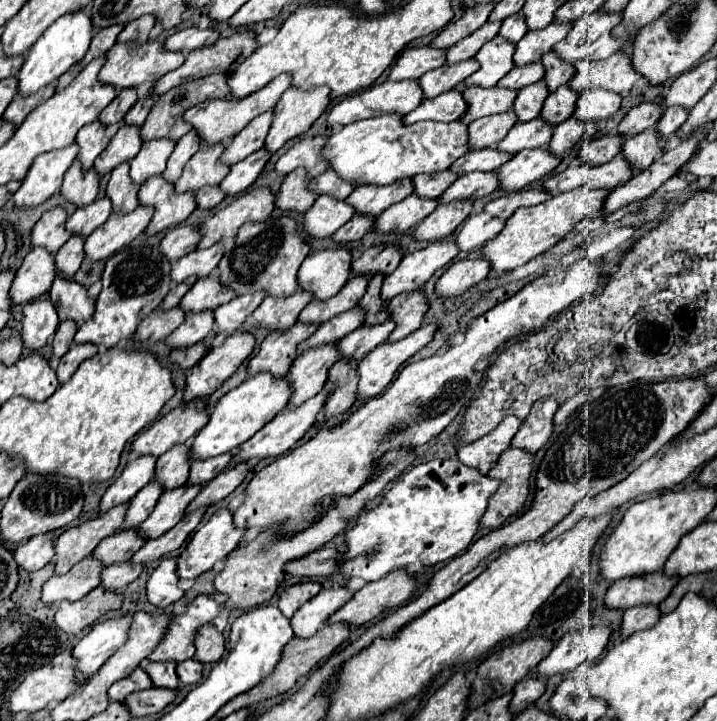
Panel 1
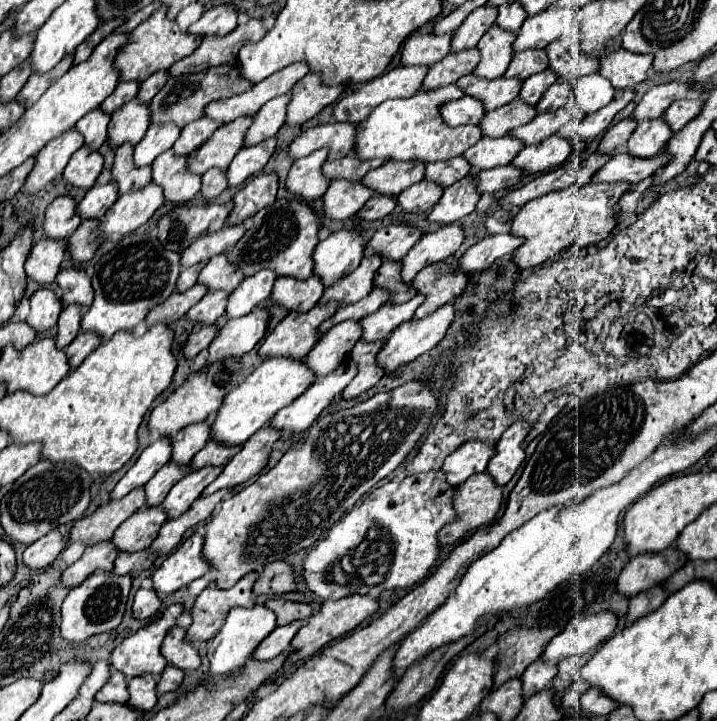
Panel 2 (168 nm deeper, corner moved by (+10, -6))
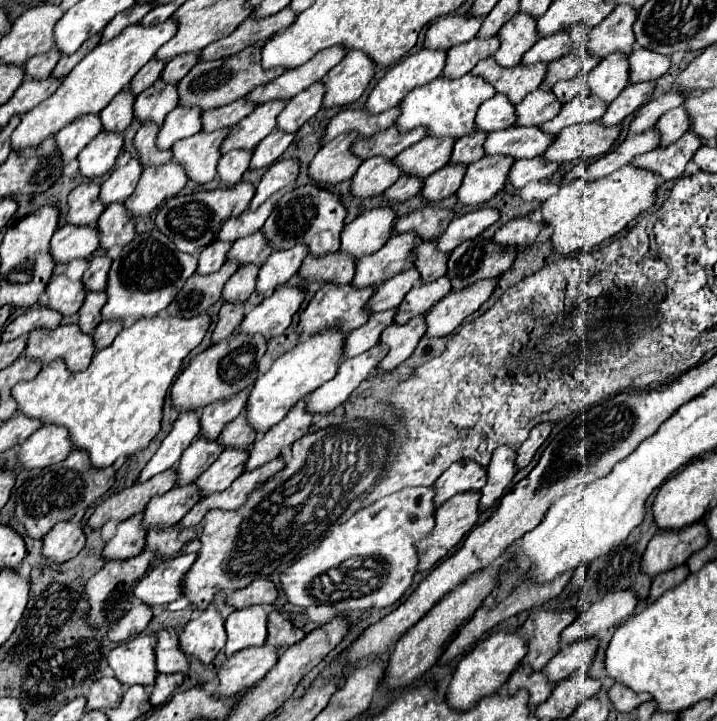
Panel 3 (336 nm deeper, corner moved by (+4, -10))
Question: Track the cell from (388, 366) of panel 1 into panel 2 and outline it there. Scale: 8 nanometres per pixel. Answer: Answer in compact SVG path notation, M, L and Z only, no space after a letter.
M449 302L421 320L409 320L401 324L385 340L381 352L377 352L375 360L377 366L383 368L385 374L391 374L399 366L405 366L417 356L433 350L445 336L451 320L453 320L453 304Z

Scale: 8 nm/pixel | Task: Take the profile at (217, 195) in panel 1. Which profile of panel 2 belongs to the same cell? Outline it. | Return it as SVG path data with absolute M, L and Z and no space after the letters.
M211 168L209 172L203 174L203 182L201 182L201 196L211 202L215 200L223 190L227 188L227 180L225 180L225 172Z

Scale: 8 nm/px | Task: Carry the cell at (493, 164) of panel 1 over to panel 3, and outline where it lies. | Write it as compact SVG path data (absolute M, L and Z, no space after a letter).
M511 126L499 132L489 132L485 140L485 154L509 154L515 160L541 156L555 136L541 132L541 126Z

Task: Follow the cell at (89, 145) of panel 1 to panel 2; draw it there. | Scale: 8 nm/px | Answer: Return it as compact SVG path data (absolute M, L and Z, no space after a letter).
M99 108L95 112L89 112L87 116L83 116L77 122L77 132L85 138L85 146L89 146L91 150L99 150L101 144L107 140L107 124L109 124L109 116L103 114Z

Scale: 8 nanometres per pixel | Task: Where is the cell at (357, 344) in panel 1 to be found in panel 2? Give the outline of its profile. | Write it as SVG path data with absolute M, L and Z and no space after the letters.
M415 296L405 304L383 304L377 312L365 316L359 324L361 324L361 340L365 342L377 342L377 340L385 340L389 338L389 334L403 322L411 320L417 306L423 302L423 296Z

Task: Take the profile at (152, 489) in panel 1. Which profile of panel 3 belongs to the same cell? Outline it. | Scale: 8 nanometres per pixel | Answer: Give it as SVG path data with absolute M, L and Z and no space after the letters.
M197 436L191 446L183 452L179 464L177 464L177 484L191 484L195 482L215 460L217 456L223 452L223 448L219 448L219 444L215 444L215 440L209 440L205 436Z

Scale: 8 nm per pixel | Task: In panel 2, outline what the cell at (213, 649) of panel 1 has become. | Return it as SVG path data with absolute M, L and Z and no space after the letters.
M181 626L169 630L161 654L181 670L197 670L201 666L201 656L199 650L189 640L185 640L185 634L187 630Z

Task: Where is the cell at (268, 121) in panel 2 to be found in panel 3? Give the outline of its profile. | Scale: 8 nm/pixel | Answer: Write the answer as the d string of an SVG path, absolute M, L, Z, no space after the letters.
M315 82L307 90L299 92L287 102L287 108L277 116L277 128L283 128L283 132L297 132L309 118L319 112L319 108L323 106L323 96L323 82Z

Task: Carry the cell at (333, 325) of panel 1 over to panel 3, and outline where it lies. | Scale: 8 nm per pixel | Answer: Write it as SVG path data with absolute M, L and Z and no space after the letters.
M413 266L407 272L399 272L399 276L393 276L391 280L377 286L375 296L371 298L371 310L383 312L389 308L397 308L403 302L403 296L419 282L419 270Z

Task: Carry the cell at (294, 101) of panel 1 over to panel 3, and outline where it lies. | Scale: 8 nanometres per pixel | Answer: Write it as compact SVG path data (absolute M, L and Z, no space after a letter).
M351 50L325 78L327 94L323 106L345 106L355 102L369 86L377 72L377 64L359 50Z

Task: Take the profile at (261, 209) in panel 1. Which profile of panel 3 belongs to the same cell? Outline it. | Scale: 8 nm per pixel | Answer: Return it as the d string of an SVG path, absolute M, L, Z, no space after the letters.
M295 158L279 160L273 166L269 166L269 170L263 174L263 178L255 190L255 196L249 204L249 208L251 210L259 208L259 204L263 204L271 194L283 190L287 184L293 184L297 180L297 174L299 174L299 160L295 160Z

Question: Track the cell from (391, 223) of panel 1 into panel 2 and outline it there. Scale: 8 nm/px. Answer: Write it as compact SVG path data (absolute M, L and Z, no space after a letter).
M421 180L419 184L413 184L411 188L403 190L397 196L397 206L403 212L411 212L411 214L423 212L423 214L427 214L439 202L441 194L443 194L443 190L437 184Z

